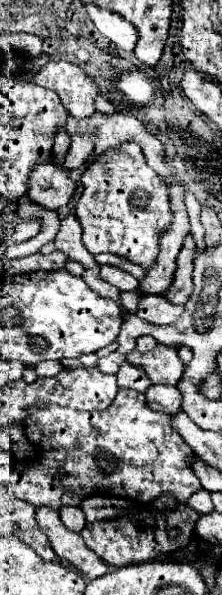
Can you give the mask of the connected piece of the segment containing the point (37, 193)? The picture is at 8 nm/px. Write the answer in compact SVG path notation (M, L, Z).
M48 162L44 168L36 168L36 172L32 172L28 198L48 210L58 210L70 202L74 190L76 182L68 178L68 170Z

